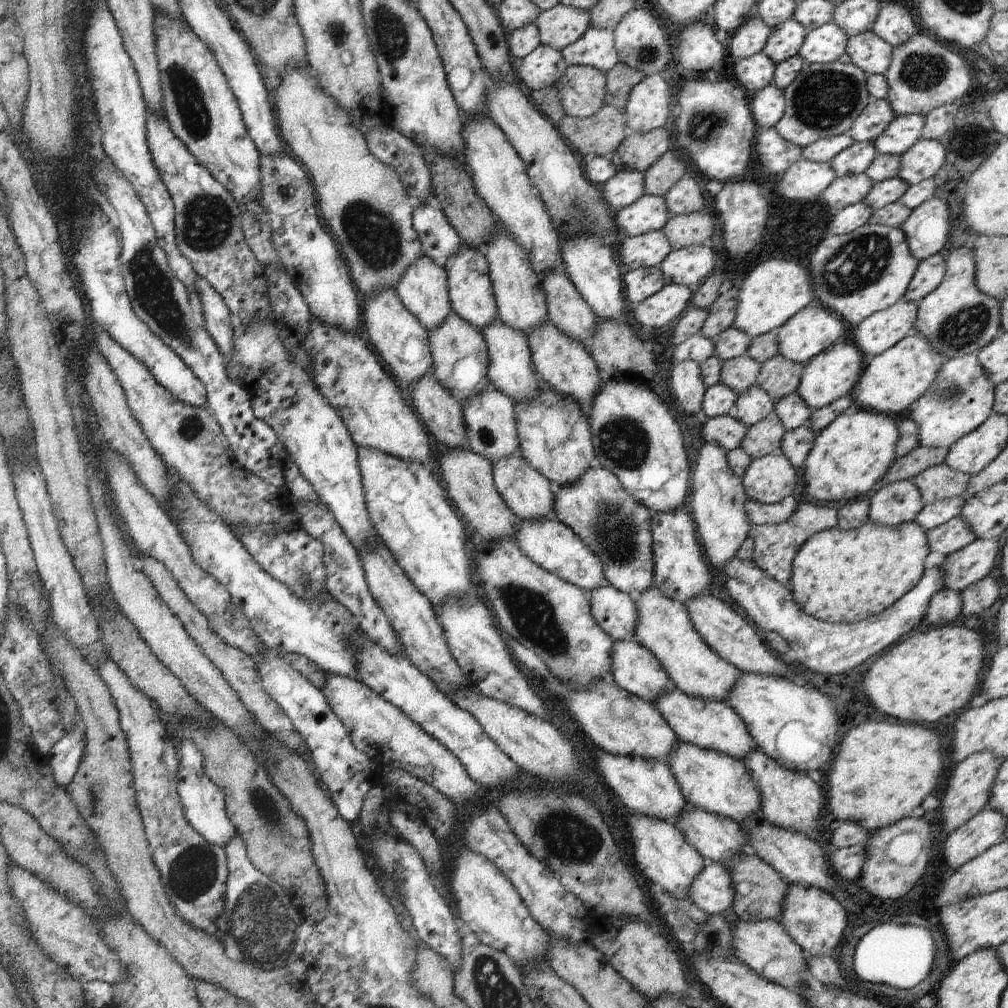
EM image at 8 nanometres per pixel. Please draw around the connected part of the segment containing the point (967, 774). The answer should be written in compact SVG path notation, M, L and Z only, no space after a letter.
M989 751L976 752L966 756L960 764L958 770L954 768L950 778L948 778L948 786L944 790L942 796L942 820L944 820L944 832L950 834L958 829L958 826L963 826L970 818L973 818L979 811L987 807L988 800L990 800L990 792L994 790L994 782L1001 764L1004 760L996 758L994 752L990 754Z

